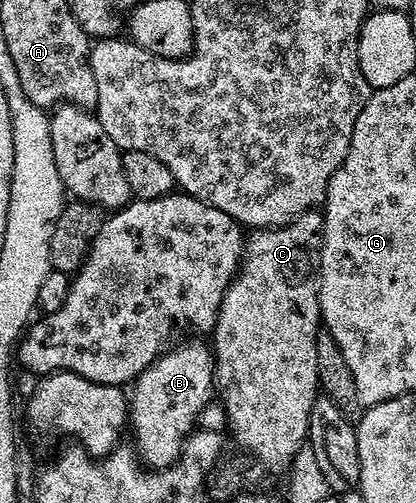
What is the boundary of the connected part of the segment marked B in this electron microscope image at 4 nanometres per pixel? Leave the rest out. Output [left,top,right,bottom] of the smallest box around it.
[128,343,216,469]

